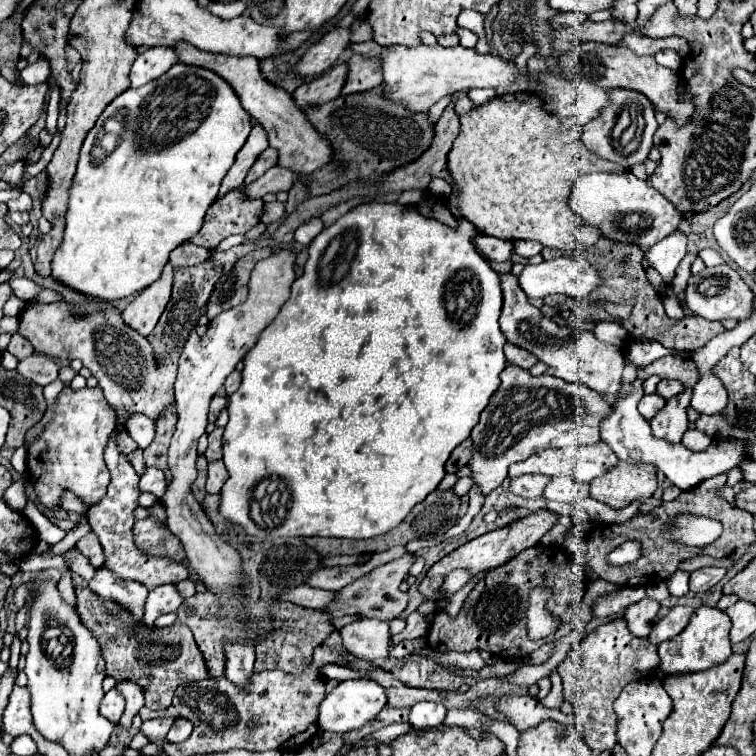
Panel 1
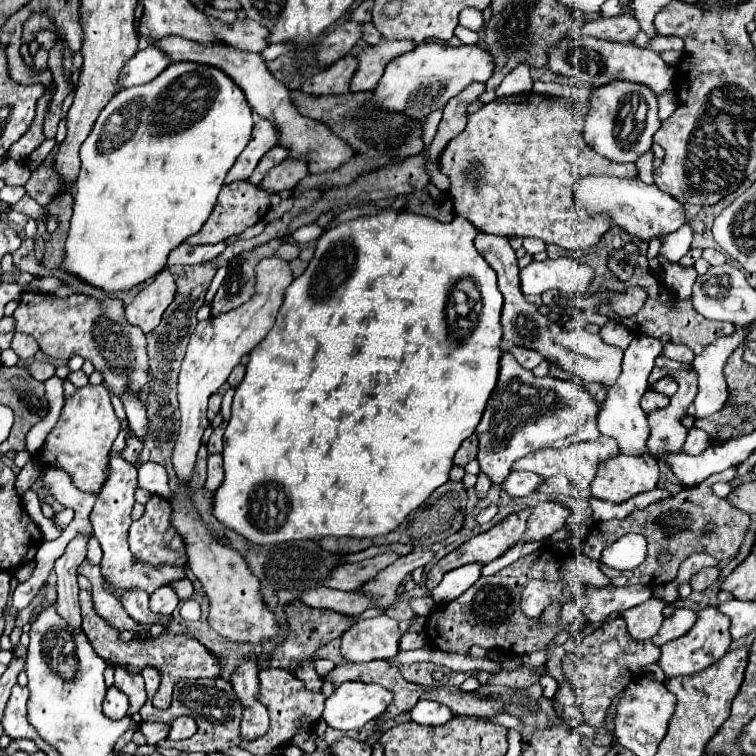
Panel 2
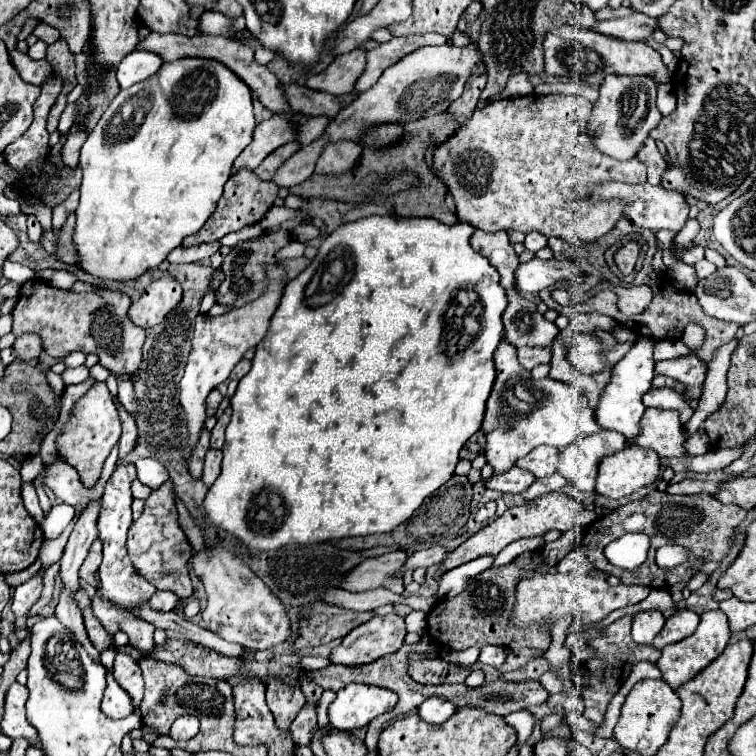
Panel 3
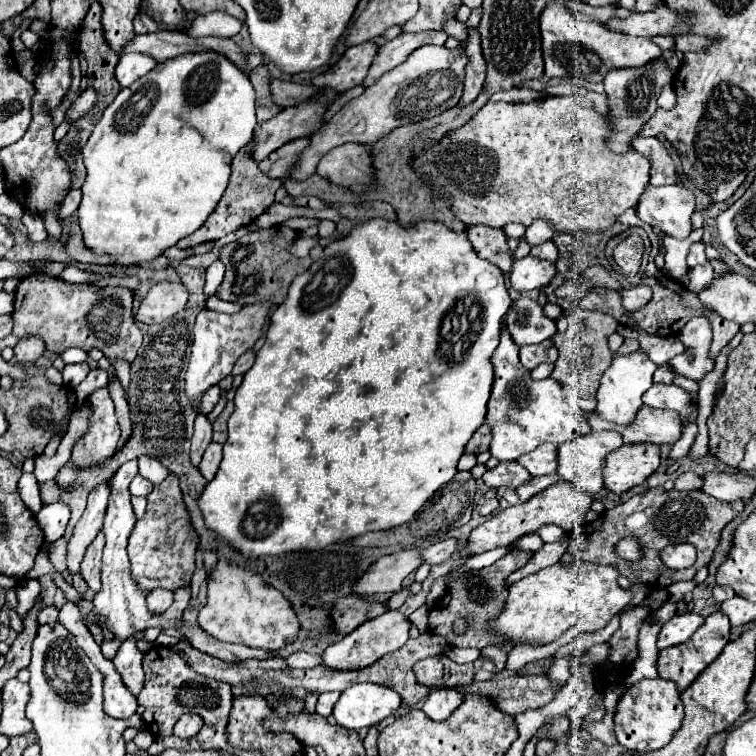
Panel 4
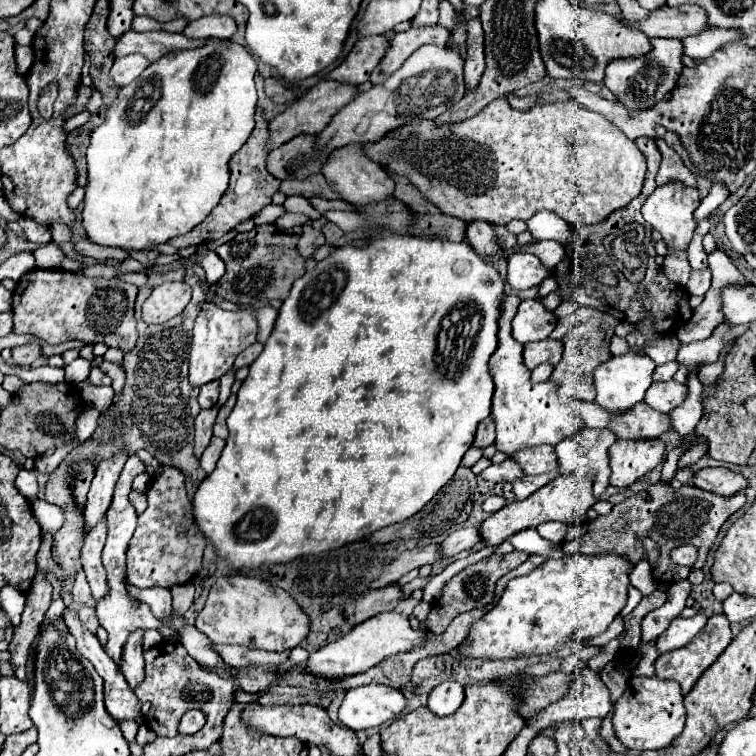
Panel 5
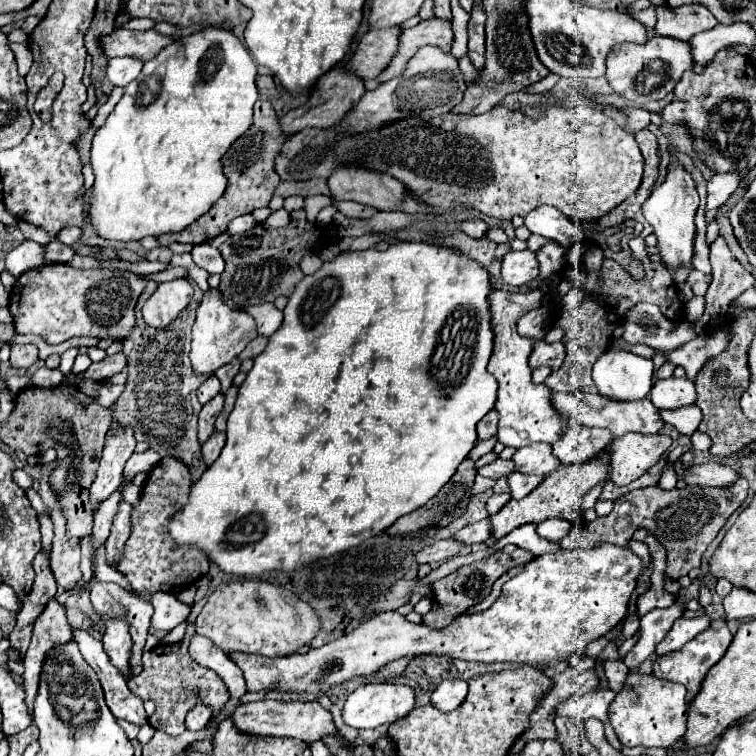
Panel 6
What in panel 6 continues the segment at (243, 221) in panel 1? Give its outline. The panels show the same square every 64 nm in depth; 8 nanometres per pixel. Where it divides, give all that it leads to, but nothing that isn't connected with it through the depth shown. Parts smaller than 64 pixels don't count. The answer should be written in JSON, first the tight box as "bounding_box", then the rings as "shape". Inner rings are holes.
{"bounding_box":[158,100,288,246],"shape":[[[258,100],[254,104],[252,128],[224,156],[224,172],[228,176],[228,188],[222,194],[222,198],[216,202],[216,206],[212,206],[212,210],[208,210],[208,214],[204,214],[204,218],[200,218],[200,222],[188,226],[188,230],[182,230],[180,234],[166,234],[164,238],[158,238],[160,246],[168,246],[172,242],[194,244],[194,246],[204,244],[204,242],[216,238],[218,234],[226,232],[232,218],[244,216],[244,214],[254,212],[256,208],[268,206],[268,202],[274,196],[274,190],[280,182],[280,176],[274,174],[274,158],[280,152],[282,142],[286,142],[286,140],[288,138],[280,138],[280,124],[278,124],[278,116],[276,116],[272,104],[268,100]]]}

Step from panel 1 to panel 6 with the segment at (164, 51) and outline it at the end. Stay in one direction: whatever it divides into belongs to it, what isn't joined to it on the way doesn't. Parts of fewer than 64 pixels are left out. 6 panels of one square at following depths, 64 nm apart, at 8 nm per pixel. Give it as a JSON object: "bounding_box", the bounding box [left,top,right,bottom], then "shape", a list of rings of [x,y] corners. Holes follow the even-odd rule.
{"bounding_box":[108,56,144,86],"shape":[[[126,56],[126,58],[112,58],[108,62],[108,78],[114,86],[128,86],[134,78],[138,78],[140,70],[142,70],[144,62],[140,58],[132,58],[132,56]]]}

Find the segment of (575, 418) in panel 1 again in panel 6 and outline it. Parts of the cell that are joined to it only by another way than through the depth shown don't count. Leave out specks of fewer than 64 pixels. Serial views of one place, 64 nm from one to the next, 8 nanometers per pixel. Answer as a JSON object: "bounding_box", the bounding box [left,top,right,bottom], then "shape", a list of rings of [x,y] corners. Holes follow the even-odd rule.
{"bounding_box":[488,290,568,448],"shape":[[[494,290],[490,300],[492,310],[492,328],[494,328],[494,352],[488,362],[488,372],[498,380],[498,398],[496,398],[496,412],[500,414],[498,420],[498,442],[510,448],[524,448],[532,442],[556,442],[564,428],[568,426],[568,418],[560,414],[552,404],[552,392],[546,384],[534,384],[530,380],[532,368],[528,366],[528,354],[532,350],[532,340],[520,338],[516,334],[516,318],[528,310],[528,306],[542,304],[542,292],[516,292],[508,294],[502,290]]]}

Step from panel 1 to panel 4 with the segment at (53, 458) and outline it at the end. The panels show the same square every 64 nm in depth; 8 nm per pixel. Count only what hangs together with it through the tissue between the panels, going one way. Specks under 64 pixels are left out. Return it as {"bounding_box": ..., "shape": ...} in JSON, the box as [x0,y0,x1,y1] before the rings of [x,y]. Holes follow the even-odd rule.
{"bounding_box":[72,386,120,468],"shape":[[[108,386],[94,390],[86,404],[90,408],[90,426],[72,446],[72,462],[80,468],[92,468],[102,464],[116,452],[120,438],[120,426],[114,414],[114,402],[108,394]]]}

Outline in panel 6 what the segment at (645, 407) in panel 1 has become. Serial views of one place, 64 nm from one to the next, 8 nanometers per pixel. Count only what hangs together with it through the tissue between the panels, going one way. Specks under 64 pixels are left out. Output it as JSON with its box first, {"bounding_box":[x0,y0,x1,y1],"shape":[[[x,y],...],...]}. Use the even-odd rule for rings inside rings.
{"bounding_box":[650,378,696,410],"shape":[[[666,378],[658,380],[650,390],[650,402],[658,410],[674,410],[680,406],[690,406],[696,402],[696,388],[694,384],[684,378]]]}

